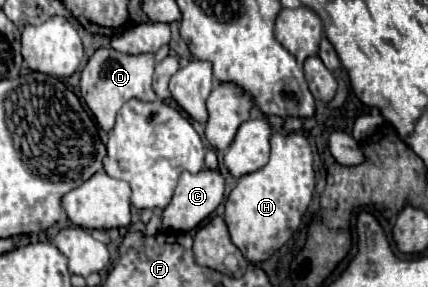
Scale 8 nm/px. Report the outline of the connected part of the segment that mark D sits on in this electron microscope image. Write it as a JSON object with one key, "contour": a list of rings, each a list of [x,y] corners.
{"contour":[[[100,48],[100,50],[94,52],[94,56],[88,60],[86,68],[82,70],[80,94],[82,94],[84,102],[86,102],[86,106],[90,108],[90,112],[94,114],[98,126],[104,132],[110,132],[114,128],[116,112],[122,108],[124,102],[128,102],[132,98],[144,100],[144,102],[156,100],[156,94],[152,90],[154,66],[156,64],[154,64],[152,54],[130,56],[130,54],[116,52],[112,48]]]}

